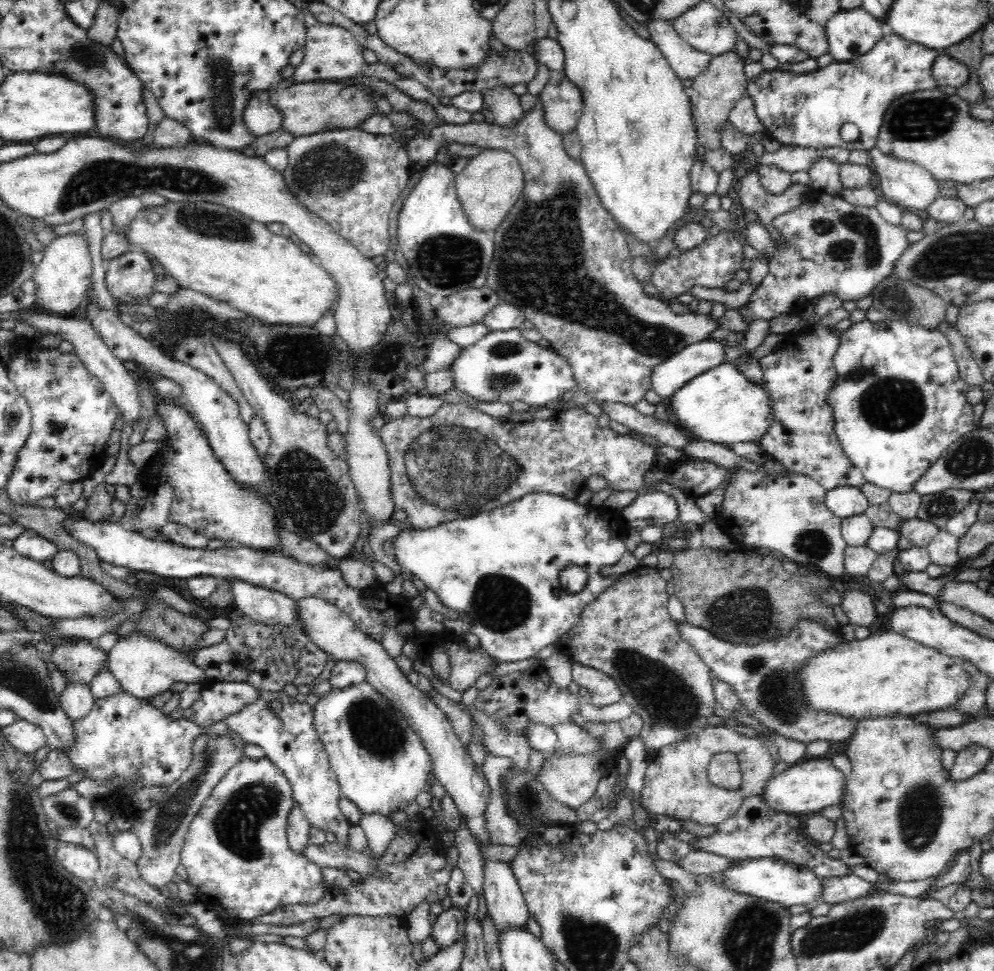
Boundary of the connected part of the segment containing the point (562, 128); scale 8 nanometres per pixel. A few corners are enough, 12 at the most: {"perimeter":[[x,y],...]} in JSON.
{"perimeter":[[552,73],[538,98],[545,122],[570,134],[583,114],[583,94]]}

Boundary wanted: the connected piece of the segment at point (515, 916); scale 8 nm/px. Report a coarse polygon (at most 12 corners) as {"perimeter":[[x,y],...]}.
{"perimeter":[[506,862],[484,866],[483,894],[499,935],[531,914]]}

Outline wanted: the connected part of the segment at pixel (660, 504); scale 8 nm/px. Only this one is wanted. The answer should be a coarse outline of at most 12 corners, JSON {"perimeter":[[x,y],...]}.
{"perimeter":[[655,491],[635,495],[619,513],[628,528],[670,524],[674,497]]}

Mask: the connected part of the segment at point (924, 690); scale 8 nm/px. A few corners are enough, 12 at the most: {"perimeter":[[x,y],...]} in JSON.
{"perimeter":[[894,631],[800,664],[809,710],[856,720],[947,709],[961,661]]}

